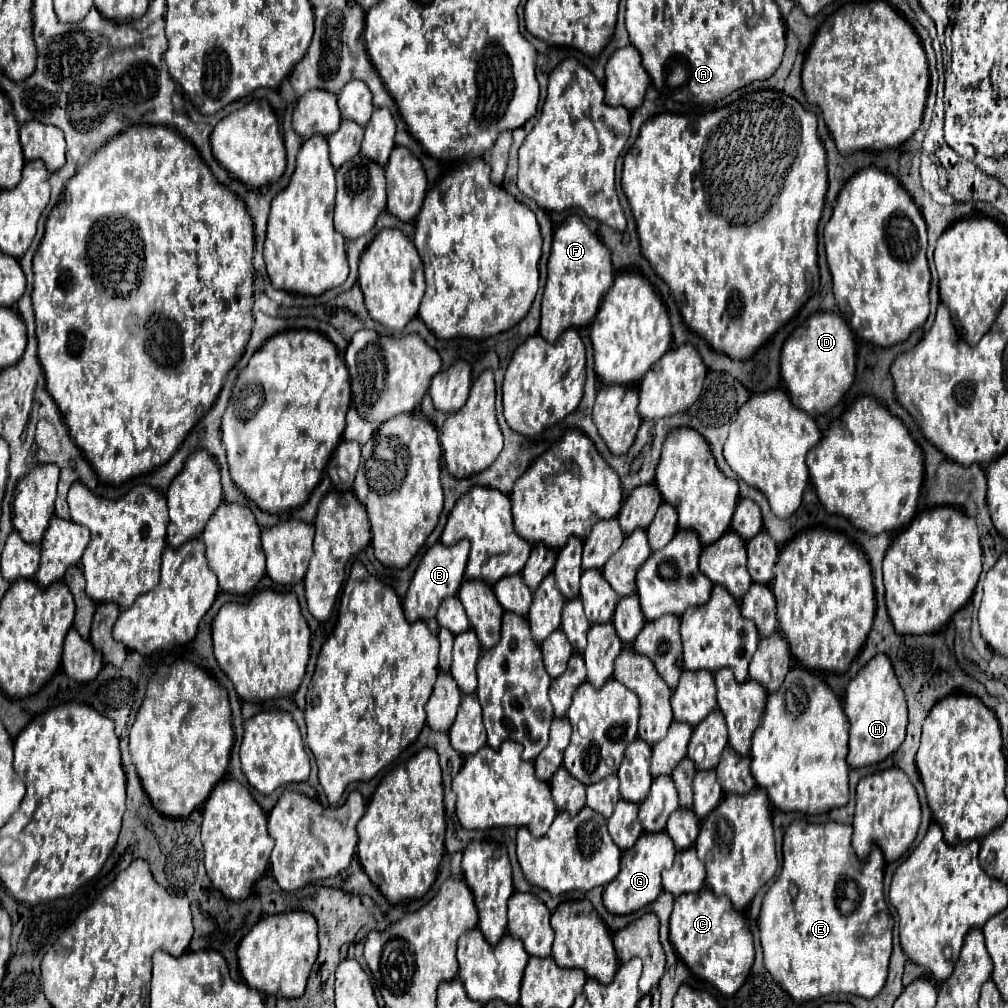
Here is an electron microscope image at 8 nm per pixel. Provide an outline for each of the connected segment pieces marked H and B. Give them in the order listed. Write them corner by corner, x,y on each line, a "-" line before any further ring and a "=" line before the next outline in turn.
885,654
873,656
849,682
843,708
851,722
847,754
847,764
851,768
881,762
903,744
907,730
907,700
903,688
899,686
899,680
895,678
891,660
=
463,538
461,542
457,542
455,546
445,546
441,542
435,542
423,556
423,560
419,562
415,576
411,578
407,596
403,600
403,610
405,610
405,618
409,622
415,620
431,620
437,614
439,604
447,598
447,596
455,596
461,582
463,582
463,574
465,574
465,564
467,564
467,556
469,556
469,542

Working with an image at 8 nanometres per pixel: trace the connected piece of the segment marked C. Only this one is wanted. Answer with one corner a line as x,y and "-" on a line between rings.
707,886
699,892
681,894
675,898
669,922
669,940
691,972
711,982
727,996
739,990
753,966
755,950
747,918
737,912
727,898
715,896

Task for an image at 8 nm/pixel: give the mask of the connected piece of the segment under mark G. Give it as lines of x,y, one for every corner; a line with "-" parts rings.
643,832
639,836
639,842
635,842
633,848
625,850
621,856
621,870
619,874
605,886
603,890
603,904
611,914
629,914
645,904
653,902
661,892
661,872
663,868
669,868
675,858
675,844
671,838
667,838
667,832

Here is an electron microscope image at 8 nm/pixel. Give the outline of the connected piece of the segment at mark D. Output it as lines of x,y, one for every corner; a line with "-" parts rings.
815,312
783,344
781,380
789,390
793,406
817,416
825,414
853,384
856,370
856,341
849,324
835,312

